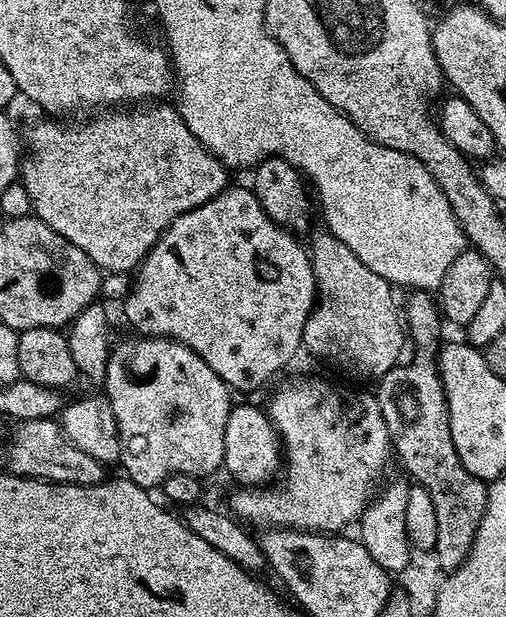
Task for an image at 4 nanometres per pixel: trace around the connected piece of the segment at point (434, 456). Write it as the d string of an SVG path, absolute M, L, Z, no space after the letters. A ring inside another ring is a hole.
M416 290L411 293L408 305L403 305L402 316L406 321L406 332L416 343L417 352L413 354L409 364L397 363L385 376L380 377L374 388L374 395L378 402L378 410L382 410L382 418L386 422L386 430L392 439L392 450L395 459L400 459L400 464L413 476L415 483L426 494L430 494L434 501L434 514L438 517L438 538L435 551L438 561L444 570L451 570L462 566L464 559L470 554L470 546L478 534L478 526L482 522L482 514L486 510L486 498L488 497L488 484L485 481L474 478L466 466L458 458L458 450L454 450L454 438L450 438L450 418L448 417L448 403L444 393L444 383L440 381L438 367L438 345L440 340L440 324L442 325L442 313L437 301L432 300L427 291Z

